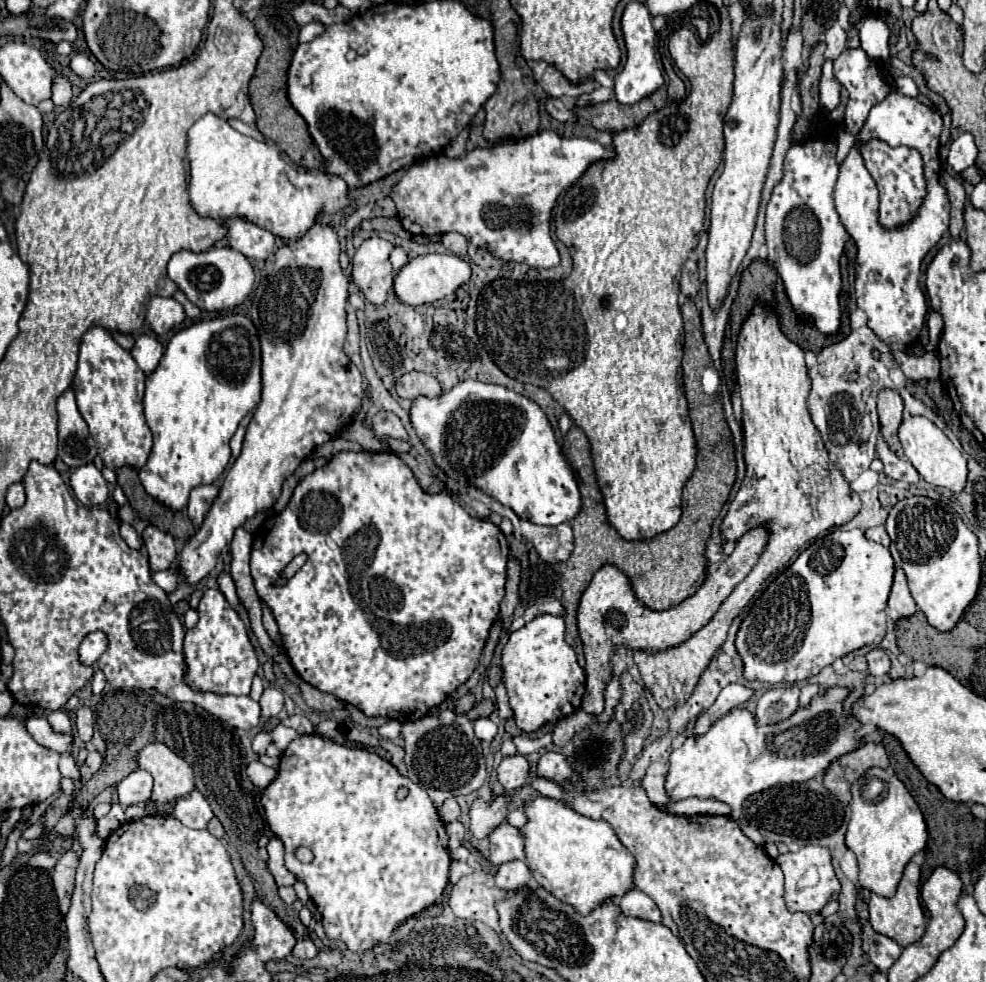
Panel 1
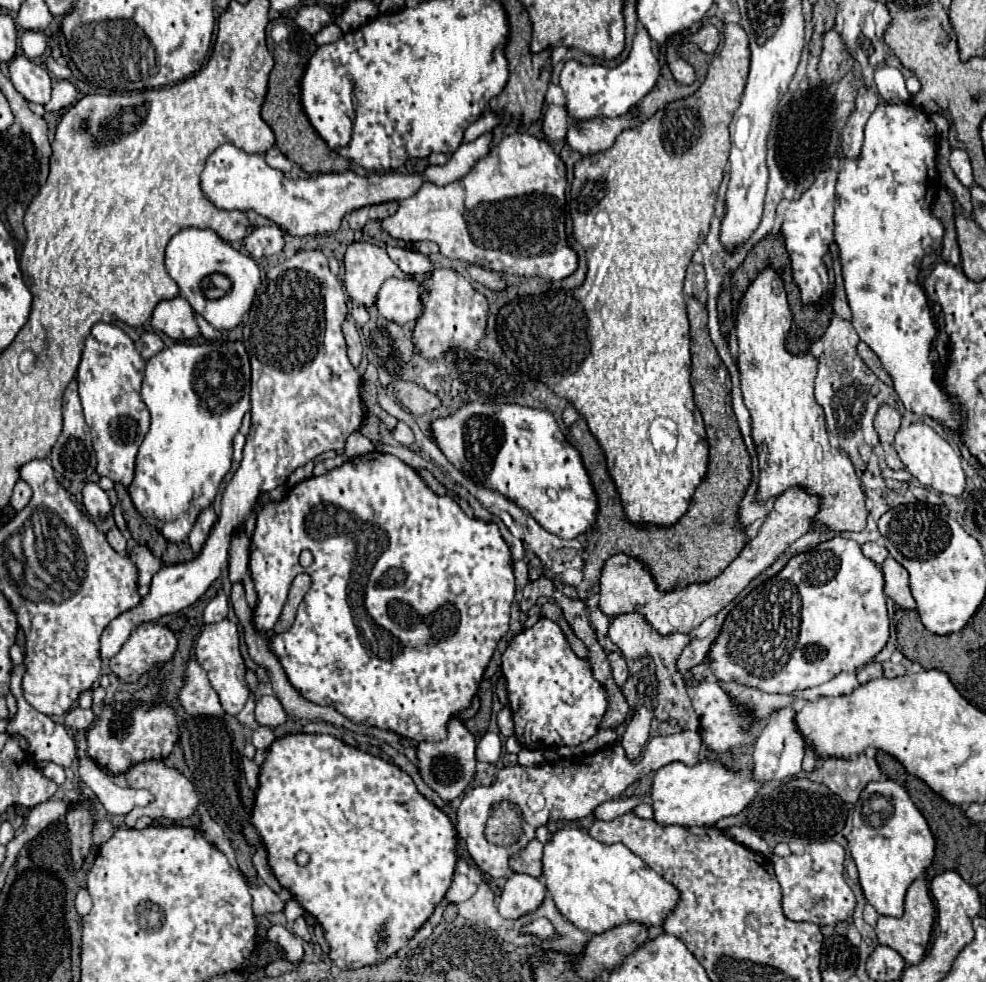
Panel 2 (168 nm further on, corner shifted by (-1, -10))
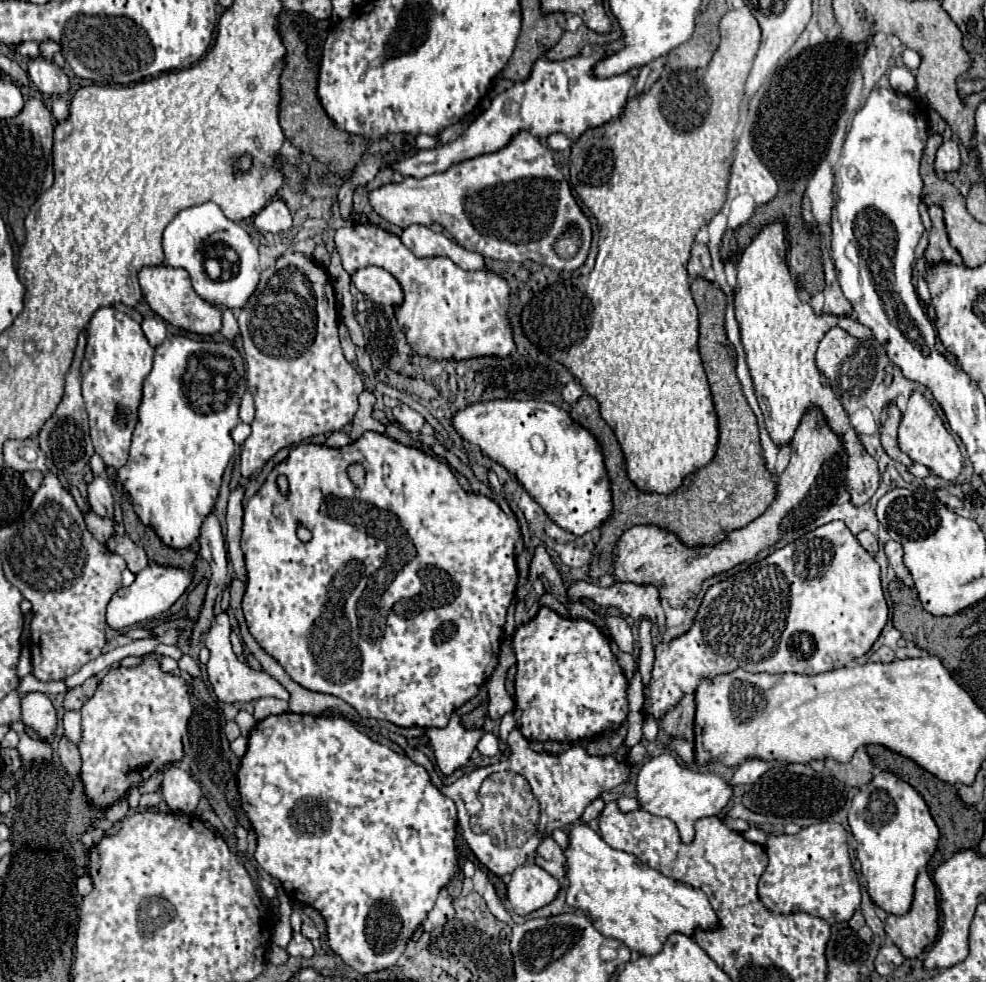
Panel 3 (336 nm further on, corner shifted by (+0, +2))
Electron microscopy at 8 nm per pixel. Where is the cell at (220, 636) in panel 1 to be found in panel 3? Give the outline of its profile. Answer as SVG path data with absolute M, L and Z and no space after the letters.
M221 612L217 614L207 638L205 638L205 646L211 652L211 658L207 662L207 674L209 674L209 682L213 684L213 690L217 694L217 698L221 702L251 702L257 698L265 698L265 696L275 696L281 700L289 700L289 692L267 672L257 672L253 670L249 664L237 660L235 652L231 650L231 642L229 642L229 632L231 632L231 622L229 622L229 614Z

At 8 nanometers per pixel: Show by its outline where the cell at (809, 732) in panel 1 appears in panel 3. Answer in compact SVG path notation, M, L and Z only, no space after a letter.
M661 754L661 756L645 762L639 772L639 778L637 778L639 808L649 814L673 820L679 830L679 838L685 844L689 844L695 836L695 830L693 830L695 822L699 818L719 814L727 806L731 792L733 792L731 786L717 774L695 772L669 754Z

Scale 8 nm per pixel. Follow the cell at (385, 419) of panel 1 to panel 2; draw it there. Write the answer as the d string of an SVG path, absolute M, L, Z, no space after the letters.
M404 422L396 424L396 428L392 430L392 436L394 436L394 440L398 440L404 446L412 446L414 444L414 434L412 434L412 430Z

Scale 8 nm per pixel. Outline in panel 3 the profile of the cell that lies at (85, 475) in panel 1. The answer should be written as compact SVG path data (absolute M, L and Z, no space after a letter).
M93 478L93 482L89 484L89 506L95 514L99 514L101 518L113 518L113 494L109 484L103 478Z

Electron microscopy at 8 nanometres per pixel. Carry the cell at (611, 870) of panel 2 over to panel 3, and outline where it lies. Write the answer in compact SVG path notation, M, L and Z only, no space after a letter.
M583 822L573 824L565 858L569 878L567 904L581 910L605 938L625 942L641 956L659 954L663 942L675 932L695 936L697 930L719 928L719 920L699 888L667 878L637 862L633 854L611 848Z

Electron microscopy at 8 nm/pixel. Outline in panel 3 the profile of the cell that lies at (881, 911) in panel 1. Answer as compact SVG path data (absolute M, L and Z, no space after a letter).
M921 870L915 882L915 898L913 898L913 906L905 916L887 916L885 922L885 932L887 936L893 940L893 944L901 950L901 954L905 958L917 958L921 956L929 946L935 944L937 934L939 934L939 910L937 910L937 888L931 880L931 876L927 874L927 870Z

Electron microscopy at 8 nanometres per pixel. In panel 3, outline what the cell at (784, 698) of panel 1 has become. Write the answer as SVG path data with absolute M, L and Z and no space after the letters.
M745 760L735 774L729 780L729 786L739 786L739 784L753 784L759 776L763 776L773 762L763 762L763 760Z

